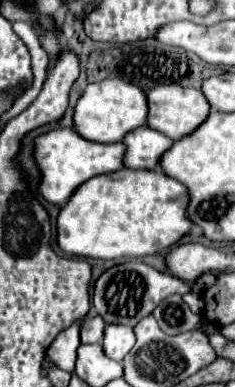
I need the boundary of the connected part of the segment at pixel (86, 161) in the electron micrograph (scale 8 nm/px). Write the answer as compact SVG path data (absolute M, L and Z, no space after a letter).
M51 129L47 133L41 133L33 139L33 159L41 173L37 189L49 203L65 205L71 193L77 189L77 185L85 183L93 175L103 175L121 169L123 151L125 145L121 143L91 143L79 137L73 129Z

